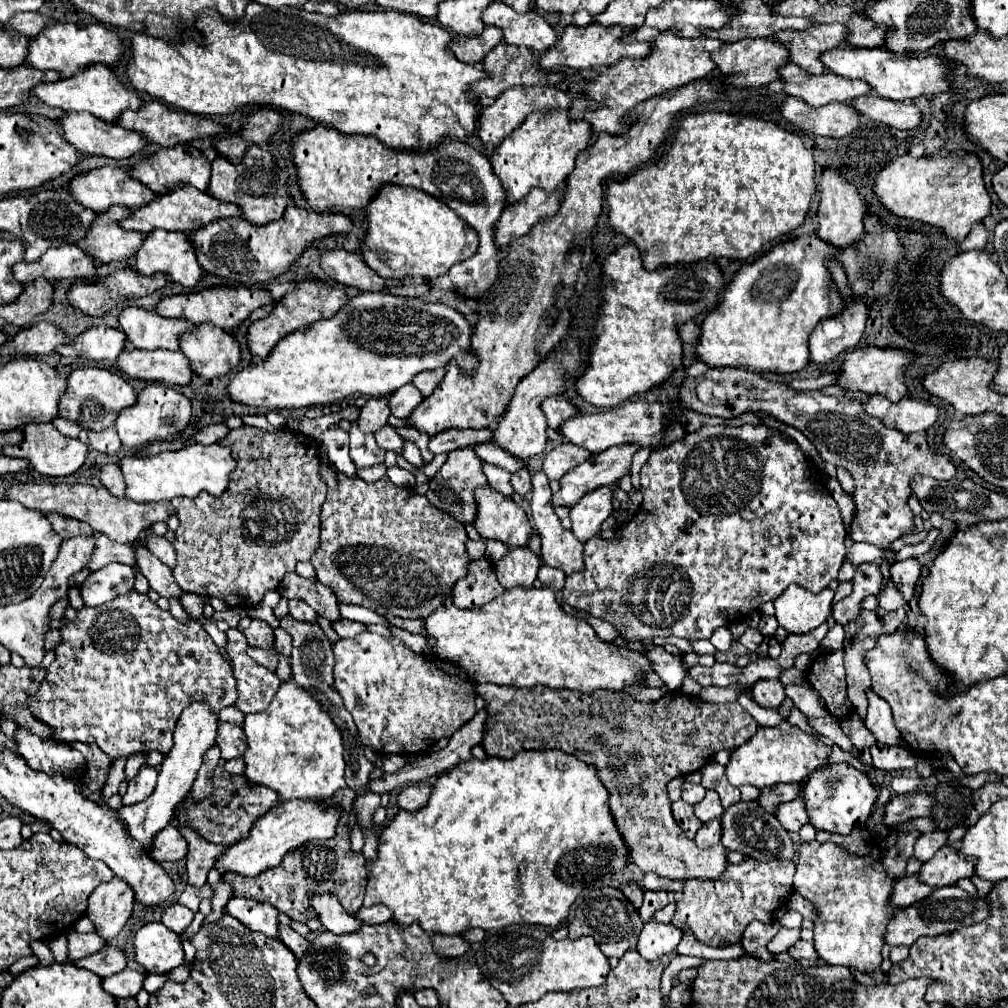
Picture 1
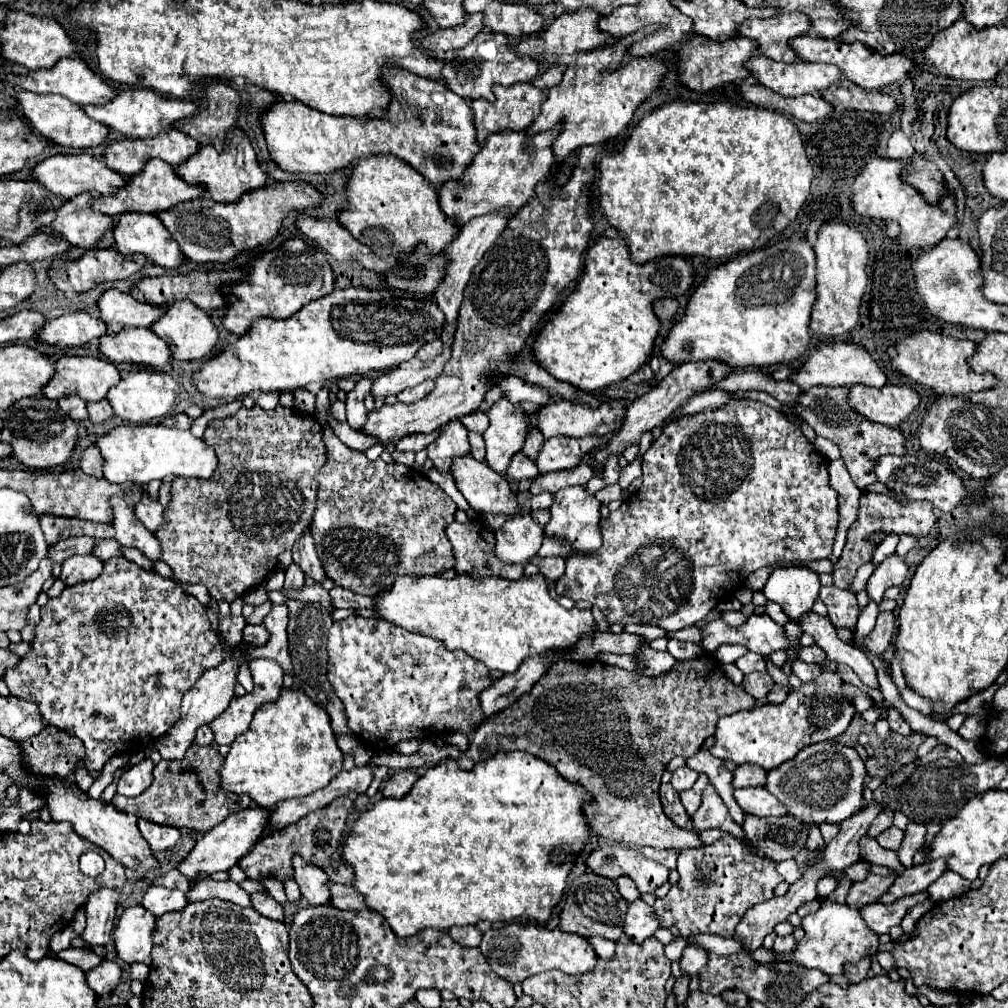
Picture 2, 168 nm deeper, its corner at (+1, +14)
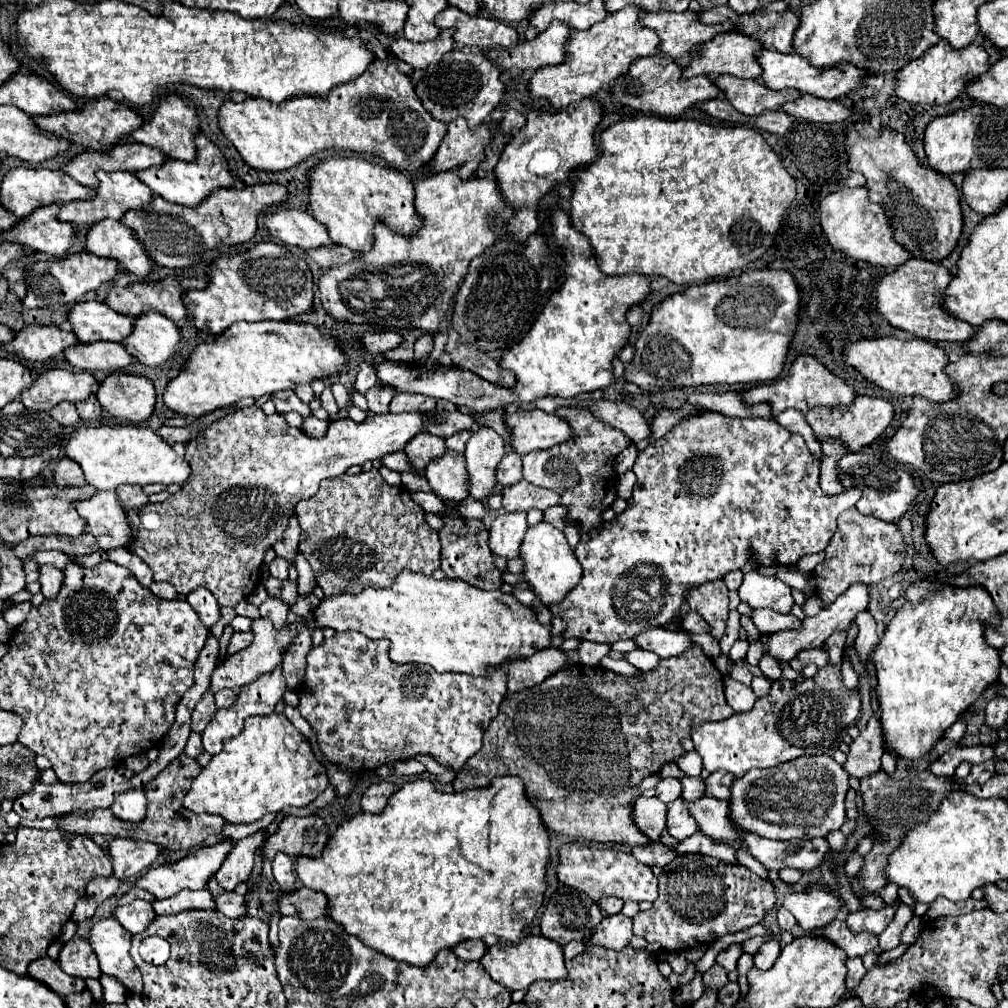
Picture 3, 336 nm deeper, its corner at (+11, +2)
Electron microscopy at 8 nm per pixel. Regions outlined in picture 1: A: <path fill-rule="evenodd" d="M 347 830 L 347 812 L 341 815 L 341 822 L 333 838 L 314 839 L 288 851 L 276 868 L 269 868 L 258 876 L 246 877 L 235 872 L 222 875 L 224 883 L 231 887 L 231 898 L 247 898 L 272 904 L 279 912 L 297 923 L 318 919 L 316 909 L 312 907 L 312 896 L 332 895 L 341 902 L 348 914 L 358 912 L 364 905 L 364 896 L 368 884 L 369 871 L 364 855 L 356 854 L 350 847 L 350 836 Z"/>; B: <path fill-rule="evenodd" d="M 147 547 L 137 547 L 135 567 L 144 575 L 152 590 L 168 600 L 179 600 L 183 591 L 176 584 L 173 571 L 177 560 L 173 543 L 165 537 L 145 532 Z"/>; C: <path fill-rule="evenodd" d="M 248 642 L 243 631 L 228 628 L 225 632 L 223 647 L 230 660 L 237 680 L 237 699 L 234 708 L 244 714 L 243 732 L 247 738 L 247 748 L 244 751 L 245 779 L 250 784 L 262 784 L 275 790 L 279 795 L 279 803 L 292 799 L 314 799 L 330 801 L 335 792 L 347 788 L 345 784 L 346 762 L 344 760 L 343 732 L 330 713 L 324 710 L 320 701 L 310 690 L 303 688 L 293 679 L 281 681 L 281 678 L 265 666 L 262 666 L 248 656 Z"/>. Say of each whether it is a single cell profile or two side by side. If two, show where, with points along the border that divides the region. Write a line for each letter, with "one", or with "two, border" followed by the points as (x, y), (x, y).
A: one
B: two, border (147, 547), (153, 555), (172, 571)
C: two, border (281, 681), (276, 688), (275, 696), (263, 710), (245, 715)

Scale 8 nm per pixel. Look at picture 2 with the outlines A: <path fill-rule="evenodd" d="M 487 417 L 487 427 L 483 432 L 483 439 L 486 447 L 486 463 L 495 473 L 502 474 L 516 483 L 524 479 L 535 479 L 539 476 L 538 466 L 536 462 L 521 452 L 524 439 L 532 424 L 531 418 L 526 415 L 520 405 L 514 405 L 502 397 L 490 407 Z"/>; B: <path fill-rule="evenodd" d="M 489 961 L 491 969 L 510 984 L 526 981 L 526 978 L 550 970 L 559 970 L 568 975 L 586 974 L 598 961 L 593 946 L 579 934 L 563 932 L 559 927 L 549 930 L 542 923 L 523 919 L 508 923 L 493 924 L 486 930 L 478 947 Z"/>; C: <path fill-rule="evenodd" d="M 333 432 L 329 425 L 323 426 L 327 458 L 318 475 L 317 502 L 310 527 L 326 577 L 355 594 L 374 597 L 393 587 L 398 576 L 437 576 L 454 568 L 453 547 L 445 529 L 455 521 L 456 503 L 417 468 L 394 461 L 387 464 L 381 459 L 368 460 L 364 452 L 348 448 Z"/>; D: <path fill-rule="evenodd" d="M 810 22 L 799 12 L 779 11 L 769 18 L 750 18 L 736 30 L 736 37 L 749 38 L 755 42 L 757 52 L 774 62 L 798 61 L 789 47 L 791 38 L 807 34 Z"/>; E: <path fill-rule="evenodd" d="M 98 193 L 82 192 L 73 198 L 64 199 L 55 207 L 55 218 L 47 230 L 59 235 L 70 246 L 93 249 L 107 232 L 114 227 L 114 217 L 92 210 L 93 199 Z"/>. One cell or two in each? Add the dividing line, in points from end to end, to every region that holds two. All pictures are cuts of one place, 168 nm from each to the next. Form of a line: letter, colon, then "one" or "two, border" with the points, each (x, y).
A: two, border (520, 451), (510, 459), (505, 475)
B: one
C: one
D: one
E: one

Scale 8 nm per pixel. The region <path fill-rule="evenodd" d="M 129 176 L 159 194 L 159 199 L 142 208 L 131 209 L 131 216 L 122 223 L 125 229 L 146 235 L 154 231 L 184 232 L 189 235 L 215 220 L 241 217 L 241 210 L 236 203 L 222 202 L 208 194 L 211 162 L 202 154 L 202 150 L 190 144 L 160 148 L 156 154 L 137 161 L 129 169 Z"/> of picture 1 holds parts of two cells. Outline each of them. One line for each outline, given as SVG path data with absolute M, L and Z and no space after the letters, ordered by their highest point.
M177 144L174 147L162 147L156 154L137 161L137 164L129 169L129 176L159 195L167 194L183 184L192 184L192 187L206 192L211 178L211 162L202 154L202 150L190 144Z
M192 184L175 187L173 191L159 195L159 199L154 200L151 204L131 209L131 211L131 216L123 220L123 227L146 235L154 231L184 232L189 235L215 220L241 217L241 210L236 203L222 202L222 200L213 198L207 191L200 191L198 188L192 187Z

